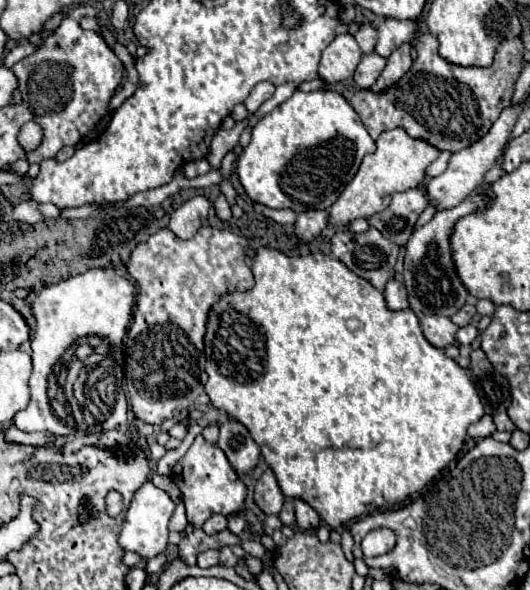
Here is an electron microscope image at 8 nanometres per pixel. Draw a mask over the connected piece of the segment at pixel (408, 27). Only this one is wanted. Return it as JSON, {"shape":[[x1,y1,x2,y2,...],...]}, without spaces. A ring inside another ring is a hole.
{"shape":[[385,18,379,26,379,40,375,52,383,58,389,58,393,50,397,50,403,42,413,42,417,36,417,20,395,20]]}

